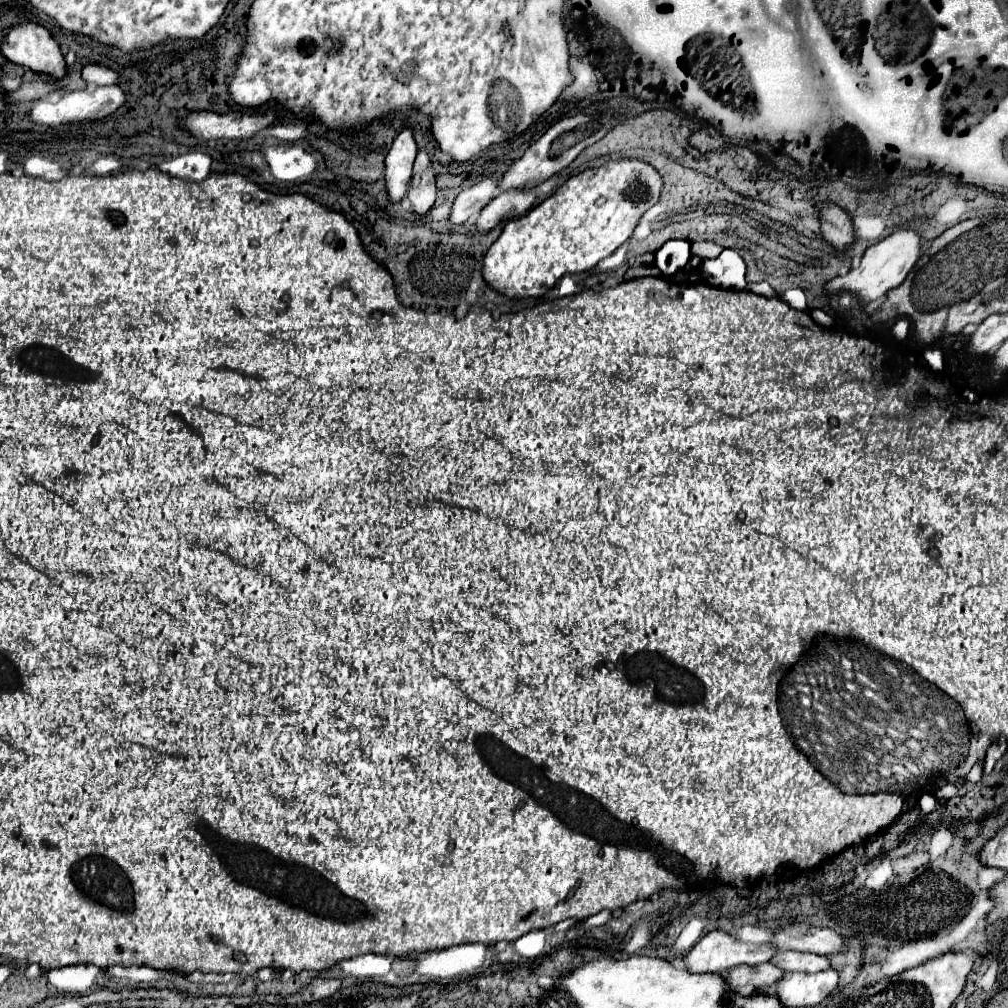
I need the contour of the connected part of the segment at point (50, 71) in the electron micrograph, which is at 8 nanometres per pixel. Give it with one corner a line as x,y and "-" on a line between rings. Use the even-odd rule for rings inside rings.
21,17
19,25
15,25
5,35
1,51
9,61
13,61
13,63
17,63
21,67
29,67
35,73
45,73
49,79
63,79
65,73
67,73
67,65
65,65
65,59
61,55
61,49
55,43
55,39
51,37
51,33
41,25
29,23
25,17

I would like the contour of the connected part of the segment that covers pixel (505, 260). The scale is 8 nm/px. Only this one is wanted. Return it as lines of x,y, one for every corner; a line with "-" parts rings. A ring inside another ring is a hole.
637,159
611,161
567,179
525,217
505,225
483,259
485,283
509,299
537,299
563,275
591,271
631,237
641,215
659,201
661,187
661,175

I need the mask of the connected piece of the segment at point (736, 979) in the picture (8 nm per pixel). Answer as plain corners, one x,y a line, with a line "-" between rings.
761,963
755,967
733,967
727,971
725,981
734,992
746,997
760,992
761,987
775,985
783,975
785,973
773,963

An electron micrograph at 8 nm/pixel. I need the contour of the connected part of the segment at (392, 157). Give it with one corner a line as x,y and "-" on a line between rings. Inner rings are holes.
405,129
393,141
393,147
389,149
385,157
385,177
383,179
385,179
387,197
391,203
399,203
403,195
407,193
415,155
417,155
417,145
415,145
413,133
411,129

